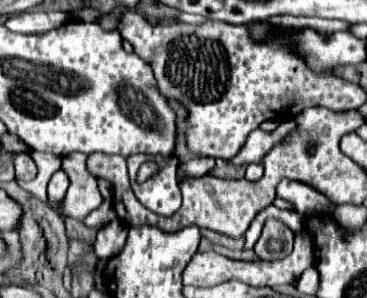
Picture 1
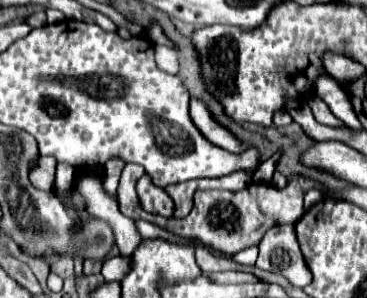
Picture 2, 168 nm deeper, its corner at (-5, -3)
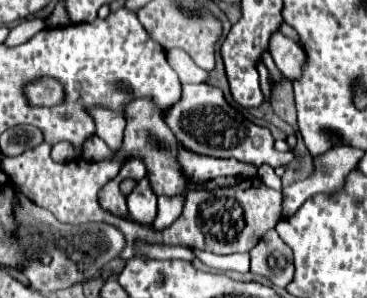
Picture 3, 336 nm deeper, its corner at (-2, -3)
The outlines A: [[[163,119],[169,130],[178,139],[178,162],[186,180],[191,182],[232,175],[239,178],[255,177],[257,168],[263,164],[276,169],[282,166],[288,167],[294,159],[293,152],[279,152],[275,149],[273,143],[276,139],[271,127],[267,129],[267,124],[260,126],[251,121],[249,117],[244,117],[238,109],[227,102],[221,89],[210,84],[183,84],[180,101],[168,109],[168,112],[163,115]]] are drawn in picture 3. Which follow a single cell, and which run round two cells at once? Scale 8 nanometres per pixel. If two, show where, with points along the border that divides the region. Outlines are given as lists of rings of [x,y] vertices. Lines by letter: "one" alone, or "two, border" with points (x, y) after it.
A: two, border (179, 145), (205, 156), (223, 159), (233, 157), (256, 168)

